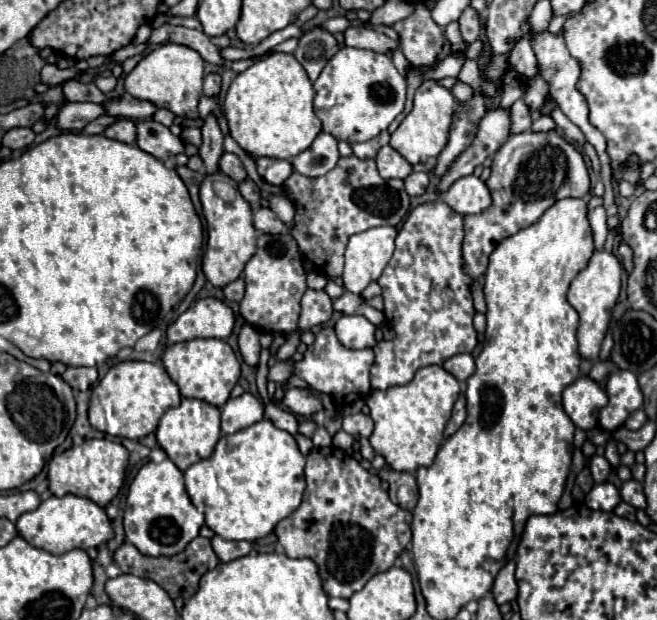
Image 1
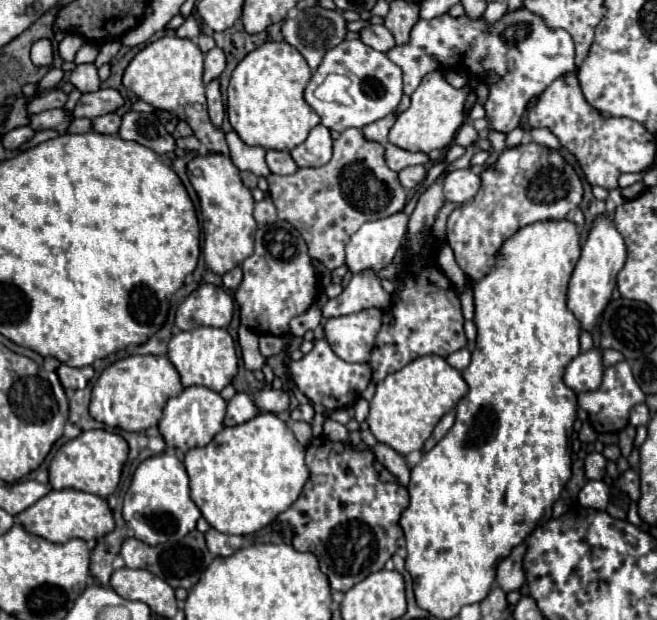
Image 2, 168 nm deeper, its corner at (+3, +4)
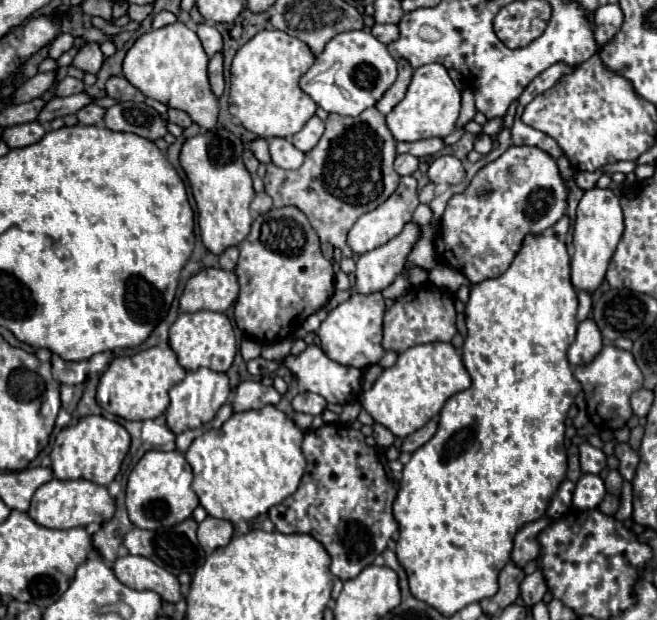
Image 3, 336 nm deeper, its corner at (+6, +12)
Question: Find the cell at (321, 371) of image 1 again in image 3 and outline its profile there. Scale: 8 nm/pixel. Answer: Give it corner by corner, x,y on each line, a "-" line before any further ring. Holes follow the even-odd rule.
316,344
308,346
300,356
288,356
284,364
296,374
300,392
316,392
316,394
324,396
326,402
334,402
334,404
354,402
354,400
358,400
358,396
362,392
362,372
358,368
348,368
348,366
342,366
342,364
330,360

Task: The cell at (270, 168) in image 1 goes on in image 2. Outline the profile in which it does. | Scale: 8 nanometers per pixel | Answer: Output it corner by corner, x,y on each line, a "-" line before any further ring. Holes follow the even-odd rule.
267,150
267,166
273,174
293,174
297,170
297,164
293,162
289,152
279,152
279,150

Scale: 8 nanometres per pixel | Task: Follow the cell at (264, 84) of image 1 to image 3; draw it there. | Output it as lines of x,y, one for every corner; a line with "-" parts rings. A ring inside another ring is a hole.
262,30
234,56
230,68
230,114
260,138
290,138
316,114
316,104
300,90
300,76
314,64
314,54
302,40
280,30

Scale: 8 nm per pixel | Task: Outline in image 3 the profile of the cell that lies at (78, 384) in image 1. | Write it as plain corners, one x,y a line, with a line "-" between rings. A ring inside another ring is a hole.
52,356
52,374
60,384
76,386
82,384
88,374
88,362
66,362
60,356

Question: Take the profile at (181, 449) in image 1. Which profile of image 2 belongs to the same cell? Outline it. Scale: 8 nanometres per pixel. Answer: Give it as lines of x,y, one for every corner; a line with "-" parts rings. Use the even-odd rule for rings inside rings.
189,386
179,396
171,398
165,404
163,418
159,422
159,432
169,448
181,450
185,454
193,448
209,444
209,440
213,440
213,436
223,430
223,416
225,416
225,400
217,392
205,386

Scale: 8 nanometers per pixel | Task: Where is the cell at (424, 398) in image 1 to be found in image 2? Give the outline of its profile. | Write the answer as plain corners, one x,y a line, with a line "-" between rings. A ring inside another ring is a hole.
421,356
409,362
403,370
389,374
381,384
377,384
375,396
369,402
371,412
367,424
377,438
377,442
387,444
397,454
407,456
413,450
423,450
425,440
431,436
437,422
457,406
457,402
467,394
467,384
461,372
451,368
441,356

